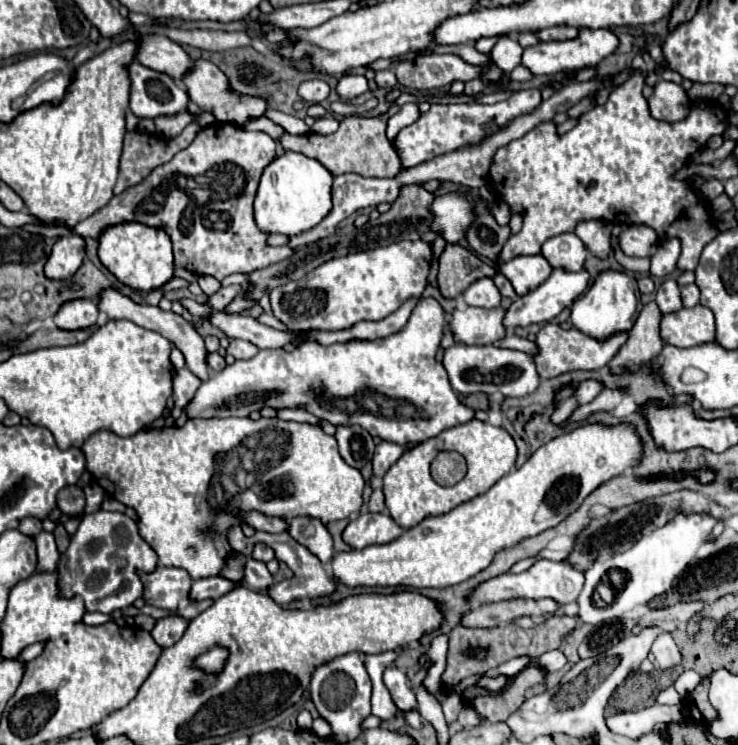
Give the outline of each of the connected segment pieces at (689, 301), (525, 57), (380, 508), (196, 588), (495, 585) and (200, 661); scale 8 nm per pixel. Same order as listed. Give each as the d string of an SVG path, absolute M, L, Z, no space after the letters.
M688 284L688 286L682 288L682 304L684 304L686 308L696 306L698 300L700 300L700 290L698 290L696 284Z
M580 30L578 38L564 40L564 42L540 42L536 46L524 48L522 54L522 66L528 68L532 74L558 74L558 72L570 72L586 66L596 66L600 60L610 56L618 48L618 38L610 30Z
M374 488L372 496L370 496L370 504L368 504L368 510L370 512L384 512L384 492L380 488Z
M208 576L208 578L200 578L200 580L194 580L192 588L190 588L190 600L206 600L206 598L220 598L224 596L226 592L230 592L232 588L232 582L228 582L226 578L220 578L220 576Z
M538 560L530 570L522 574L500 574L482 582L468 600L474 604L476 602L490 604L490 602L502 602L502 600L514 600L514 598L532 598L532 600L552 598L558 604L568 604L568 602L576 602L576 598L580 596L582 584L584 584L584 574L574 570L570 564Z
M212 648L208 650L206 654L200 654L200 656L195 660L195 666L202 669L204 674L213 673L212 676L216 676L222 672L226 658L228 658L228 652L224 648Z

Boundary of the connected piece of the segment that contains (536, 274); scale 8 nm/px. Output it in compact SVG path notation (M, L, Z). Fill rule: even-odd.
M536 254L536 256L512 258L510 262L500 264L498 272L510 280L510 284L518 296L524 296L530 290L538 288L550 276L552 266L548 264L548 260L544 256Z

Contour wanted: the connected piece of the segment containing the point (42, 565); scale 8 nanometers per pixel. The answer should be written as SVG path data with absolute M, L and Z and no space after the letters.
M42 530L38 536L34 536L34 542L38 548L38 570L42 570L42 572L54 570L56 562L60 560L60 554L58 554L56 542L54 542L54 534Z

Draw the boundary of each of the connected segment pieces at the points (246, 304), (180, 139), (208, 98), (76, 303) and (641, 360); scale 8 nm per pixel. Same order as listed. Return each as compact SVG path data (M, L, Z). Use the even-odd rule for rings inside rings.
M236 296L234 300L232 300L232 304L226 308L228 312L246 312L246 310L250 310L252 306L254 306L256 302L252 302L250 298L246 298L246 296Z
M190 122L176 138L162 138L158 134L146 134L146 132L138 132L138 130L128 132L124 138L124 152L120 158L120 174L118 174L118 182L116 182L114 192L124 192L126 188L140 184L156 166L170 162L180 150L188 148L198 132L200 132L198 122Z
M194 60L192 68L182 76L182 84L186 88L188 98L198 104L204 110L214 112L216 120L220 122L232 122L236 126L244 126L250 118L260 118L266 110L266 102L262 98L250 98L250 96L242 96L238 92L228 92L228 80L226 76L218 70L218 66L214 66L208 60Z
M72 300L66 302L58 314L54 316L54 322L60 330L82 330L96 324L98 318L98 306L92 300Z
M656 302L644 304L634 328L628 334L628 340L618 350L618 354L608 362L612 374L622 372L640 372L640 368L656 354L660 354L664 342L660 338L660 320L662 312L656 310Z

